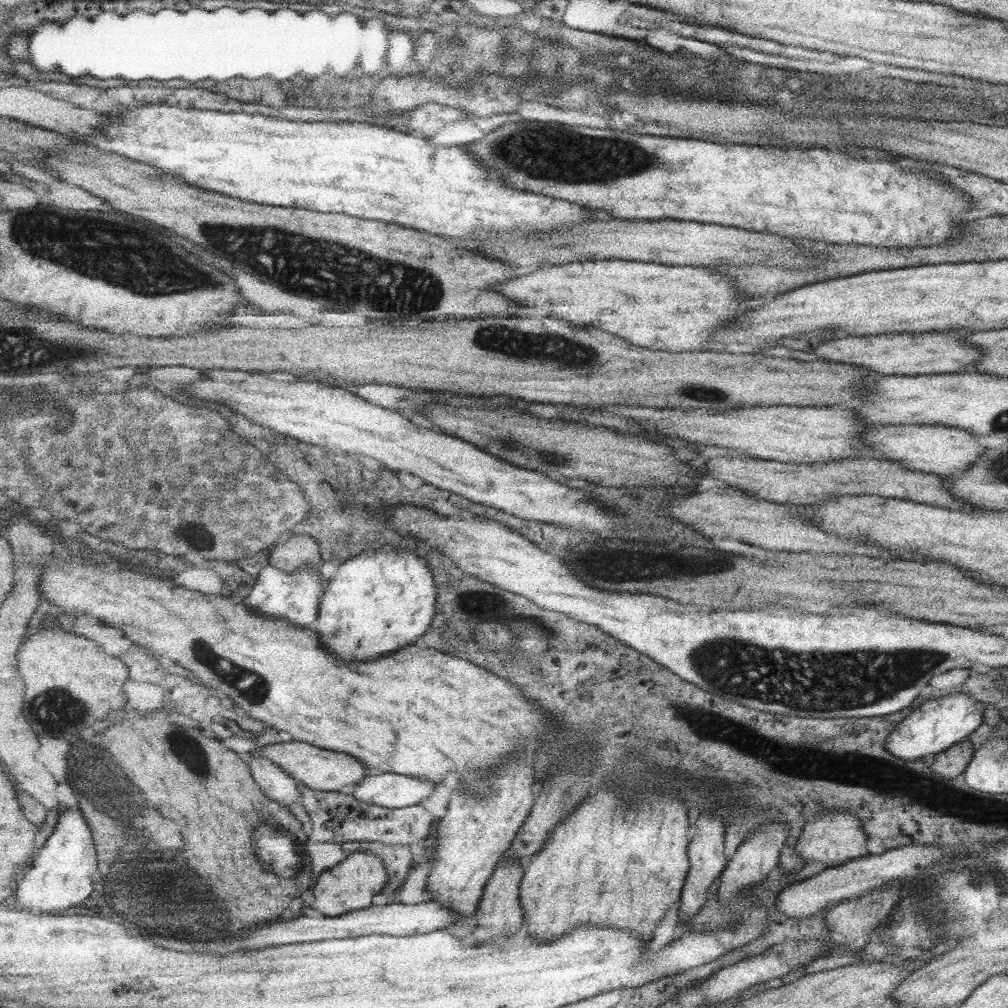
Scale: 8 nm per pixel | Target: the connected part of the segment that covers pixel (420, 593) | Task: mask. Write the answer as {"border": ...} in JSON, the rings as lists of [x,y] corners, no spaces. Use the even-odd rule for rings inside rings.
{"border":[[[400,546],[375,548],[341,562],[320,598],[320,613],[309,627],[341,660],[375,660],[407,648],[432,627],[438,586],[429,563]]]}

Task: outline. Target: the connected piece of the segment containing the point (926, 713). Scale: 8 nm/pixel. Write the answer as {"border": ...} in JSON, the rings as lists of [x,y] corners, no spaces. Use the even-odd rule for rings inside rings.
{"border":[[[961,691],[923,702],[893,727],[884,740],[884,749],[901,760],[933,757],[956,742],[966,739],[981,724],[983,713],[975,709],[975,703],[967,693]]]}

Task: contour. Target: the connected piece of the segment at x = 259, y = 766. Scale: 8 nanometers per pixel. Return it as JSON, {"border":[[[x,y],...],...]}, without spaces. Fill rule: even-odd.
{"border":[[[253,756],[250,769],[256,781],[260,783],[261,790],[273,800],[287,806],[301,801],[299,782],[272,760]]]}

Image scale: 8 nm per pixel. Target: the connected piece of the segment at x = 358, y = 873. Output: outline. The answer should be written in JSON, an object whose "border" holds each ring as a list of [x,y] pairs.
{"border":[[[353,853],[333,869],[323,872],[314,886],[315,901],[309,908],[320,913],[323,917],[337,918],[345,914],[370,908],[381,890],[386,888],[389,875],[384,860],[369,853]]]}

